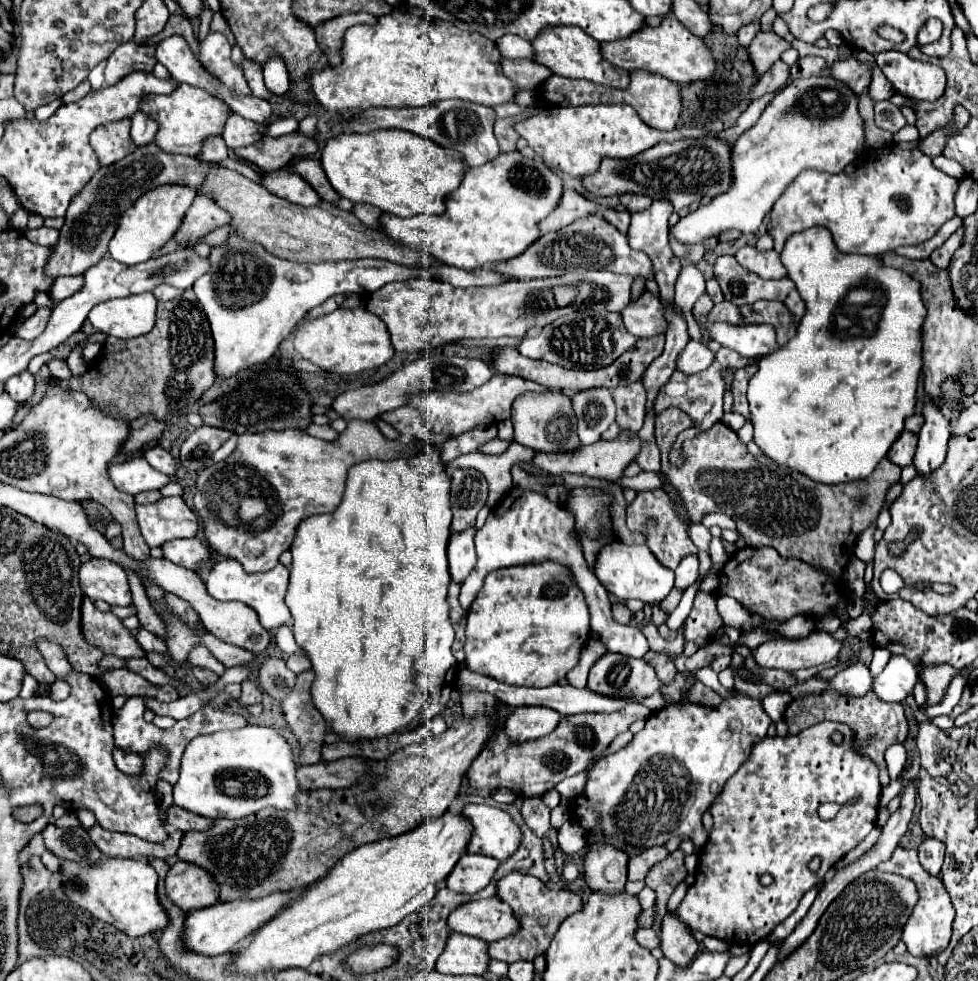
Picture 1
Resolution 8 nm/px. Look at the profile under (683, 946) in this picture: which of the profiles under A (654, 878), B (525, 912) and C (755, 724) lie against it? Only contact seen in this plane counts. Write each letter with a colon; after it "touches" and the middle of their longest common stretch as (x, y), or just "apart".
A: touches (661, 923)
B: apart
C: apart

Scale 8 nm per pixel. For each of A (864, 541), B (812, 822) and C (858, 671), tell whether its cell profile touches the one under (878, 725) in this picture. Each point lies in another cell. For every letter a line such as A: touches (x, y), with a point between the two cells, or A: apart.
A: apart
B: touches (822, 721)
C: touches (848, 694)

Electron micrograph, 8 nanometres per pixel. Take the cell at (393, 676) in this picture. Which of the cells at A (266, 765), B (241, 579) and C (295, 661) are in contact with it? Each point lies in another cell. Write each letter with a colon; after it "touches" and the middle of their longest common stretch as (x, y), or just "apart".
A: apart
B: touches (284, 597)
C: touches (308, 659)

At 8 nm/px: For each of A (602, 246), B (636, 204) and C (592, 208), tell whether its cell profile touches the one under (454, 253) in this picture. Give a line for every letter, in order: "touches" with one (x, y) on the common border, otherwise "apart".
A: touches (517, 255)
B: apart
C: touches (551, 212)

